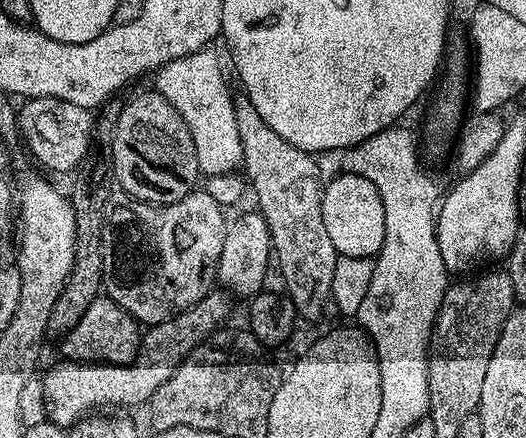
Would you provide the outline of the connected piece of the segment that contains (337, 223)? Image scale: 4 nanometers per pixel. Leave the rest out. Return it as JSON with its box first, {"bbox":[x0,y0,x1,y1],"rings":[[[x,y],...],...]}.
{"bbox":[322,172,386,259],"rings":[[[339,172],[334,179],[327,181],[322,187],[322,215],[324,228],[332,239],[338,255],[344,258],[373,259],[374,253],[381,251],[386,244],[386,209],[382,203],[380,192],[376,192],[376,184],[372,180],[364,180],[359,174]]]}

